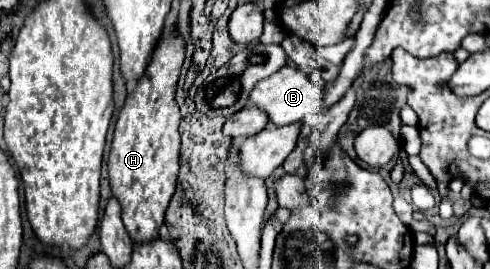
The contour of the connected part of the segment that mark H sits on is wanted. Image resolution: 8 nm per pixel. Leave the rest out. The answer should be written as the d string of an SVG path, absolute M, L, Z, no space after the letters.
M173 31L171 37L161 37L153 59L145 69L145 75L137 81L135 91L127 97L109 151L107 173L113 197L121 205L123 225L135 243L149 243L159 237L159 229L165 223L165 211L175 191L179 173L179 107L175 103L175 85L183 65L183 41Z

